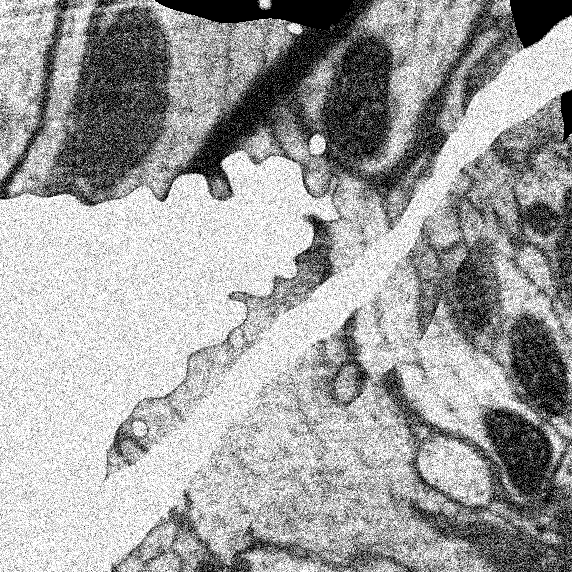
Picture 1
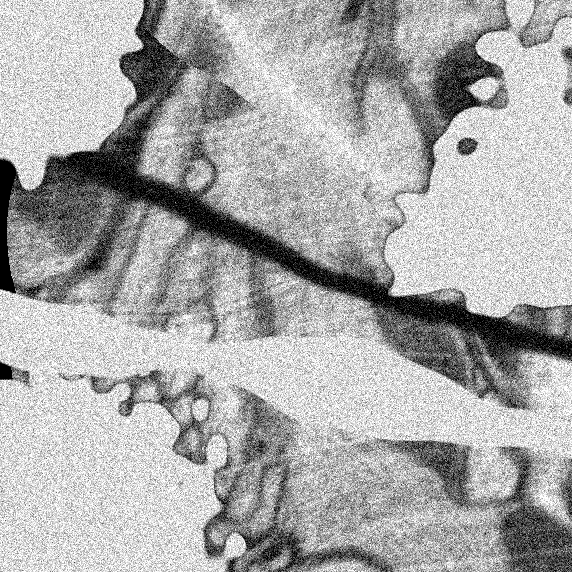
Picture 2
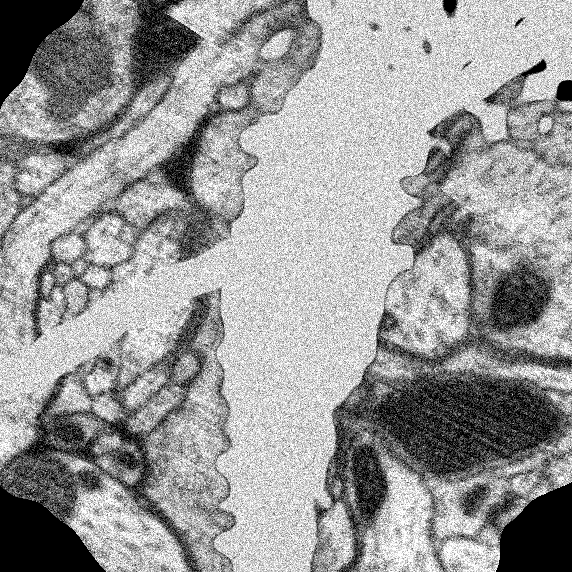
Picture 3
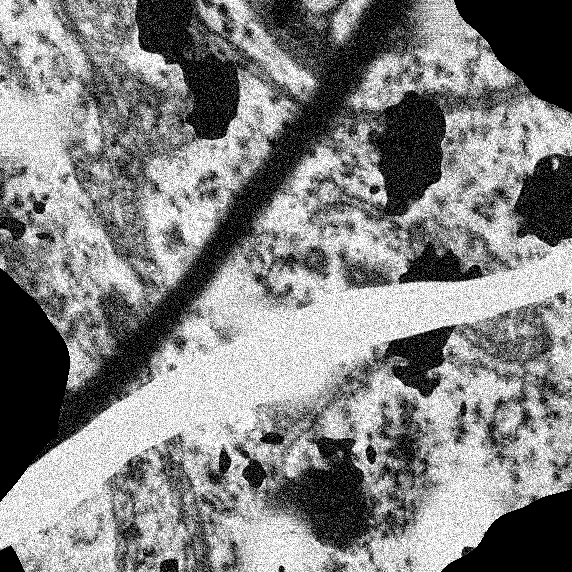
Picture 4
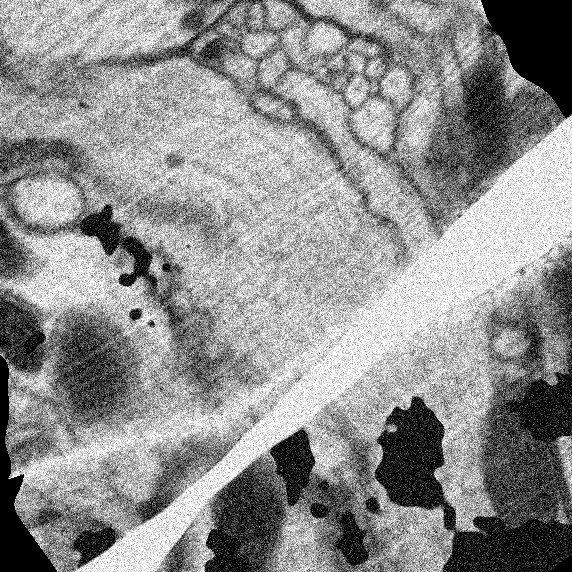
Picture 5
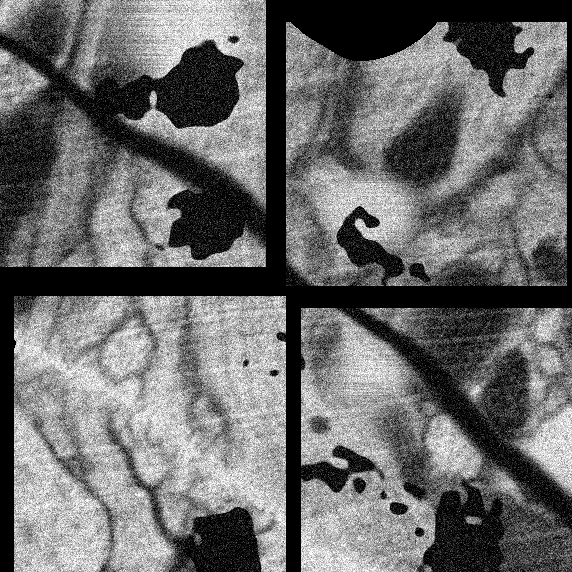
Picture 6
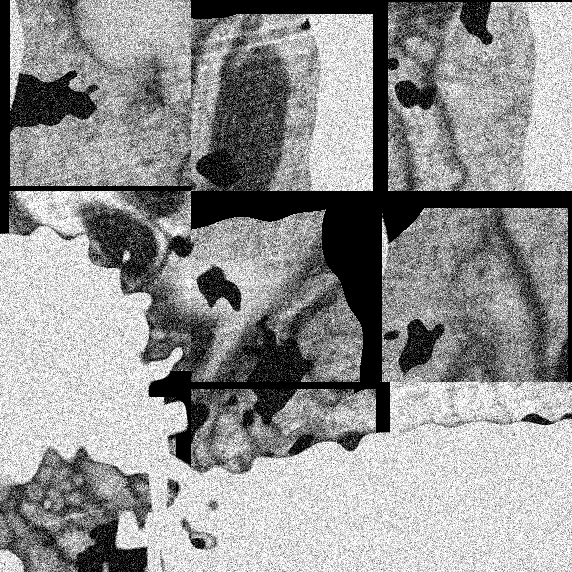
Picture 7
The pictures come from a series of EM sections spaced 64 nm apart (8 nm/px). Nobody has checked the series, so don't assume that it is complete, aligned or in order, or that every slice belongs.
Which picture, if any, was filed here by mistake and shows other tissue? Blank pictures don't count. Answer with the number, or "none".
4

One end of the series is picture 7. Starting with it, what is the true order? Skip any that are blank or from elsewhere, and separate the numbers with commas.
7, 1, 5, 6, 2, 3

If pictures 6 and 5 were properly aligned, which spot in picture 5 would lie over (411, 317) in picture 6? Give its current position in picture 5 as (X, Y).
(150, 348)

